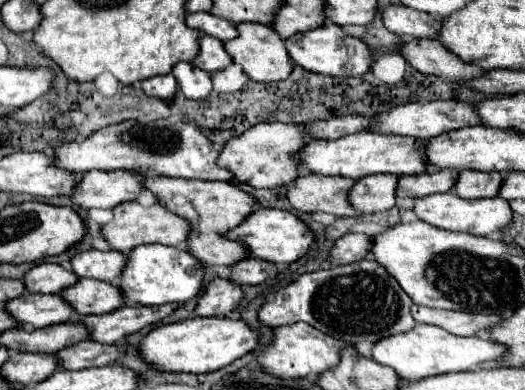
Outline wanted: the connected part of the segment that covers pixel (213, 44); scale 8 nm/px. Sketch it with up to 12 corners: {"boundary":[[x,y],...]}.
{"boundary":[[202,34],[200,54],[192,64],[218,72],[232,58],[222,40]]}

